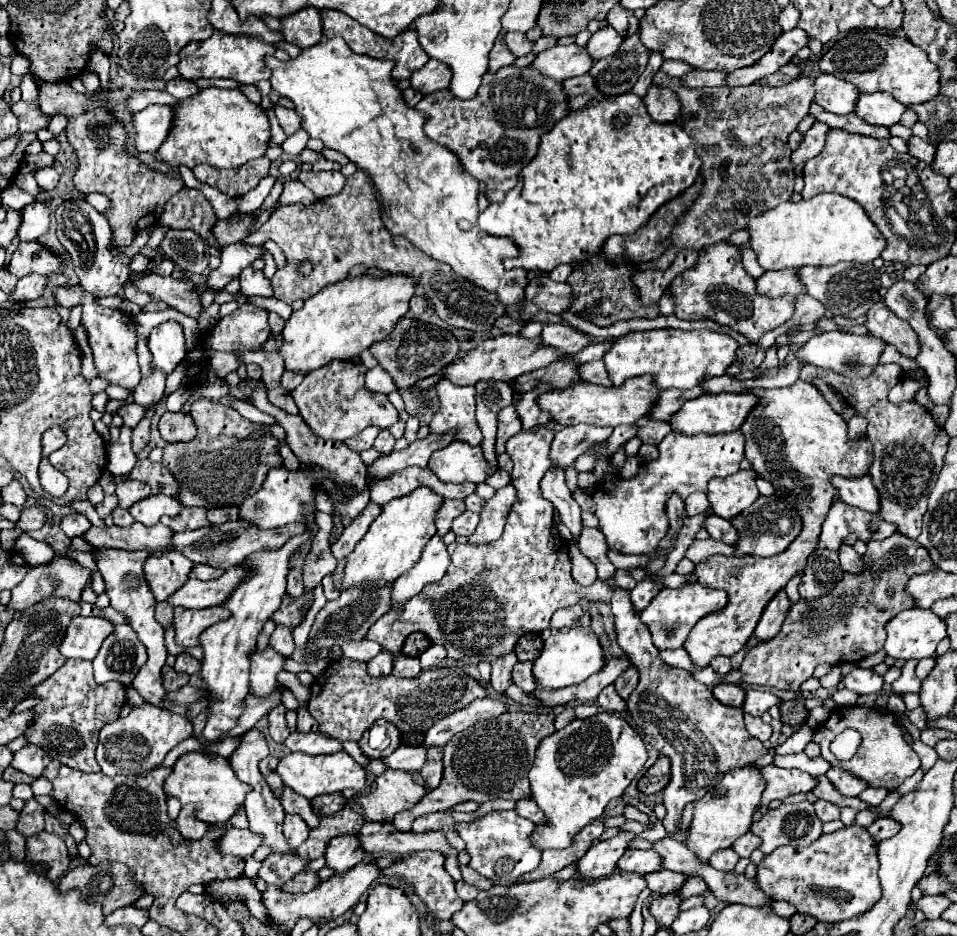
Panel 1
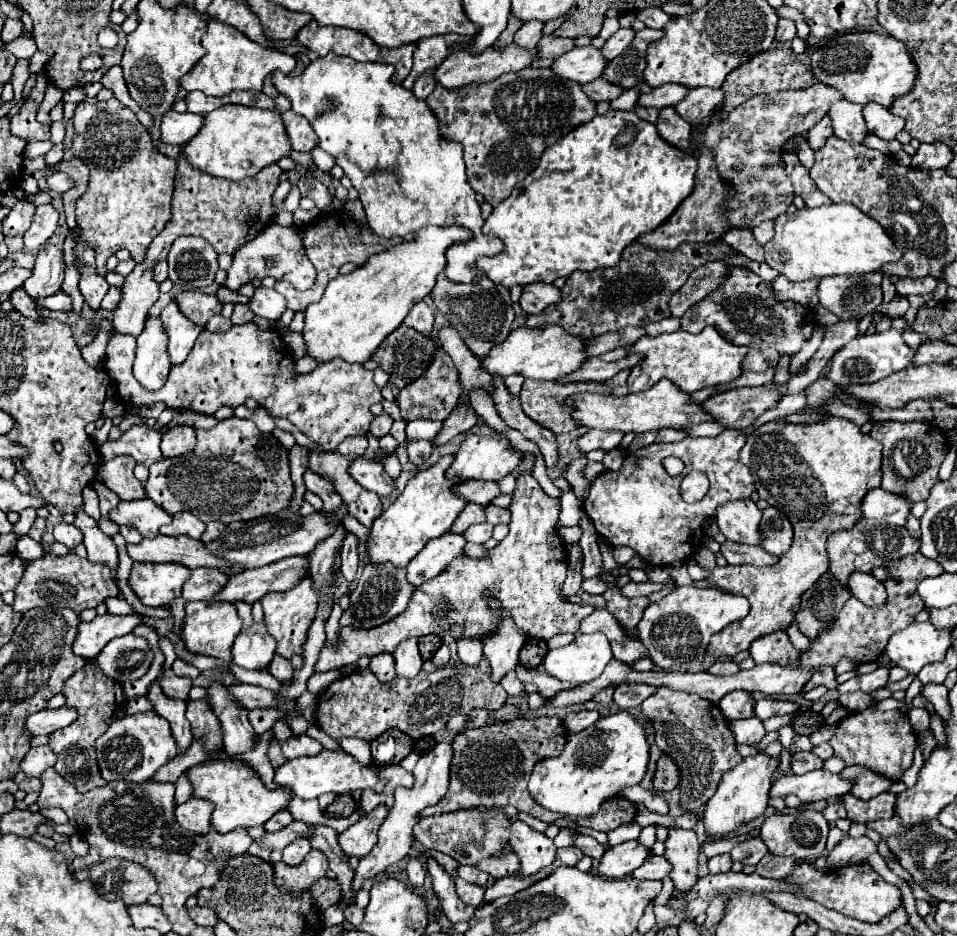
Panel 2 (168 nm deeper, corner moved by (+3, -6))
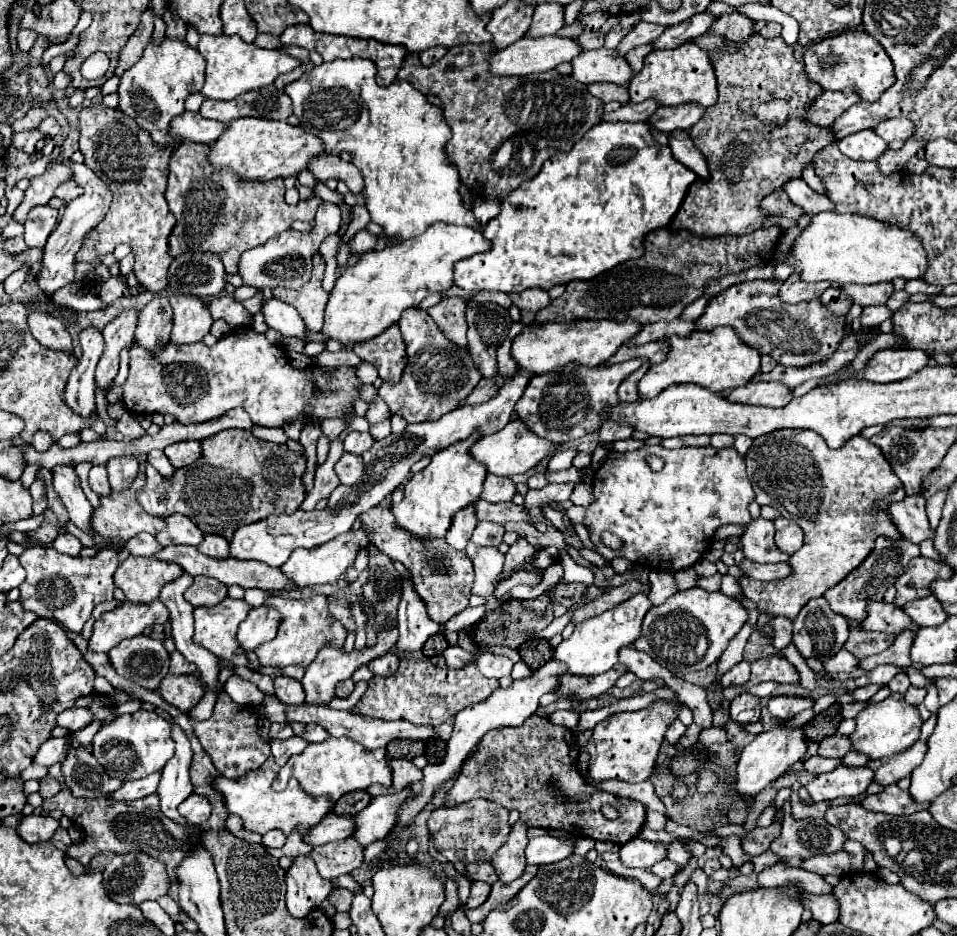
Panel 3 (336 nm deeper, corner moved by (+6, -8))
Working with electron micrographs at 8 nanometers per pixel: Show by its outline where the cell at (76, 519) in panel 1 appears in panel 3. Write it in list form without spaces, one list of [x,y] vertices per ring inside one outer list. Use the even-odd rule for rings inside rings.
[[[58,533],[52,547],[58,551],[58,553],[66,553],[66,555],[72,555],[76,557],[82,549],[82,543],[78,541],[78,537],[74,537],[72,533]]]

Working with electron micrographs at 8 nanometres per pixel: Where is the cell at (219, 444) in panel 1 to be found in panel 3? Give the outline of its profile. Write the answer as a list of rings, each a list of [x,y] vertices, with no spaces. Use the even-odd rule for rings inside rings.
[[[224,429],[202,441],[202,457],[190,467],[174,471],[174,479],[162,479],[152,465],[146,465],[146,485],[138,491],[138,503],[158,517],[168,517],[172,513],[188,515],[204,533],[218,533],[232,539],[234,529],[248,525],[252,521],[264,519],[270,513],[294,513],[298,509],[298,497],[304,497],[302,473],[306,469],[306,459],[300,453],[290,451],[286,445],[276,445],[270,441],[256,439],[246,429]]]

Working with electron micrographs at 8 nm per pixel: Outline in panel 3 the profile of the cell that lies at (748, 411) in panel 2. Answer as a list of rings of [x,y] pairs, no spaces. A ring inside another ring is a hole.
[[[748,383],[746,387],[736,387],[728,399],[732,403],[744,405],[766,405],[784,407],[792,401],[792,389],[782,383]]]

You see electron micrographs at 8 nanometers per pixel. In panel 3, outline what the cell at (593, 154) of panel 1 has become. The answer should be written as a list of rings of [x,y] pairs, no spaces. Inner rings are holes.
[[[600,121],[596,123],[590,131],[586,131],[586,135],[582,137],[582,141],[574,143],[574,147],[570,151],[556,151],[544,165],[542,165],[542,171],[522,183],[514,193],[510,193],[506,197],[506,201],[502,201],[502,211],[498,217],[494,217],[492,221],[488,221],[488,225],[483,228],[483,234],[485,238],[492,243],[490,251],[484,251],[484,253],[476,253],[468,259],[462,259],[456,263],[454,267],[454,283],[466,291],[504,291],[504,293],[520,293],[528,287],[540,287],[540,289],[550,289],[558,283],[570,283],[574,279],[592,279],[612,267],[616,267],[618,263],[624,263],[628,259],[636,259],[644,253],[644,247],[642,247],[642,241],[644,241],[644,235],[648,231],[654,231],[658,227],[668,227],[672,217],[676,215],[678,207],[682,205],[684,197],[686,197],[686,191],[688,187],[692,185],[692,181],[696,179],[694,171],[690,171],[686,165],[678,163],[674,157],[672,157],[672,151],[670,147],[662,147],[658,141],[654,141],[654,137],[650,135],[648,131],[648,125],[646,123],[610,123],[610,121]]]

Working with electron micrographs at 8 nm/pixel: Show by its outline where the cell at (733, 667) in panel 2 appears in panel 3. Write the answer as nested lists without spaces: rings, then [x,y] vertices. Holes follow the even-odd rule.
[[[740,661],[738,665],[734,665],[730,671],[726,671],[720,677],[722,687],[730,687],[730,685],[742,685],[750,679],[750,663],[748,661]]]

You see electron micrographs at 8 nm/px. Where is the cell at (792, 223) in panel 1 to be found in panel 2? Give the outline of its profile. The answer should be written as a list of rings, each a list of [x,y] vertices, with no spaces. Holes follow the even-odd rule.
[[[831,203],[815,209],[803,209],[795,211],[793,215],[781,215],[775,219],[775,237],[765,243],[765,263],[773,269],[777,269],[781,275],[789,277],[791,281],[807,281],[815,277],[829,277],[829,275],[865,275],[873,271],[881,271],[885,263],[895,263],[903,255],[895,247],[893,239],[887,235],[887,231],[873,221],[869,215],[865,215],[861,209],[849,203]]]

